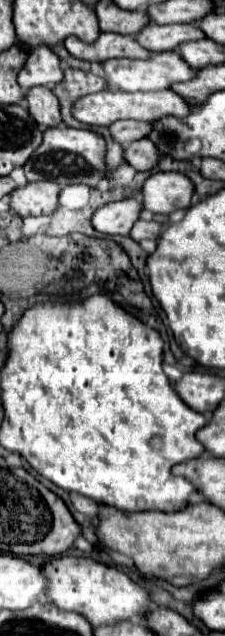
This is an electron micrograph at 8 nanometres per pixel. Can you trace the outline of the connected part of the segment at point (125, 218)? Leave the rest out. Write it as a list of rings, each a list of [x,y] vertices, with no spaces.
[[[135,198],[105,204],[93,214],[93,228],[107,236],[129,236],[131,226],[139,220],[141,208],[143,204]]]

